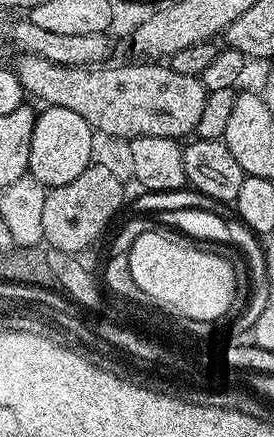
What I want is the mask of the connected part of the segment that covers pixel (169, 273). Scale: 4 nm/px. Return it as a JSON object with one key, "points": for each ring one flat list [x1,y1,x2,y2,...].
{"points":[[164,230,142,234,127,254,133,278,145,292,147,299,157,300,158,303,173,308,172,312,177,317,220,322,231,310,232,304,237,303,235,274,227,255,218,257,216,254,182,246,179,242,174,242]]}

